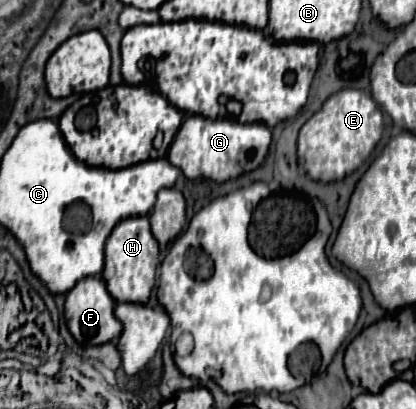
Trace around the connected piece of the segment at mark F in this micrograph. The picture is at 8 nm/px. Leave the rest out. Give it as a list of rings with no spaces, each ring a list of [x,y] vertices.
[[[89,276],[75,284],[65,298],[65,318],[69,332],[81,346],[99,346],[121,334],[121,322],[113,316],[115,300],[109,296],[101,276]]]

